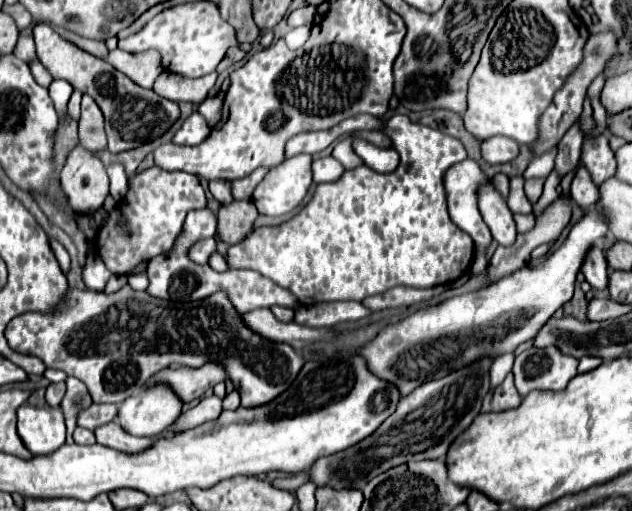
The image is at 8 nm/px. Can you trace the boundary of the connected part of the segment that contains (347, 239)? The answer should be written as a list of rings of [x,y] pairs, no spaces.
[[[394,114],[386,126],[384,126],[384,132],[392,138],[394,142],[394,150],[400,154],[400,166],[390,172],[390,174],[380,174],[380,172],[374,172],[372,168],[368,166],[358,166],[354,170],[346,170],[342,174],[340,180],[332,182],[332,184],[318,184],[312,200],[296,214],[292,216],[288,222],[282,222],[278,226],[260,226],[256,228],[248,238],[244,238],[240,244],[236,246],[230,246],[228,252],[226,252],[226,262],[230,266],[230,270],[256,270],[260,272],[262,276],[270,278],[274,284],[290,290],[296,300],[300,304],[316,304],[316,302],[334,302],[334,300],[364,300],[368,296],[374,296],[374,294],[382,294],[394,286],[412,286],[412,288],[434,288],[438,284],[450,284],[454,280],[458,280],[468,268],[470,268],[470,262],[474,258],[474,242],[472,238],[460,230],[448,216],[448,208],[446,208],[446,194],[444,194],[444,186],[442,186],[442,176],[444,172],[466,158],[466,152],[464,152],[464,146],[460,144],[460,140],[448,136],[448,134],[442,134],[440,130],[432,130],[428,126],[422,126],[422,124],[414,124],[410,122],[408,116],[402,116],[402,114]]]

